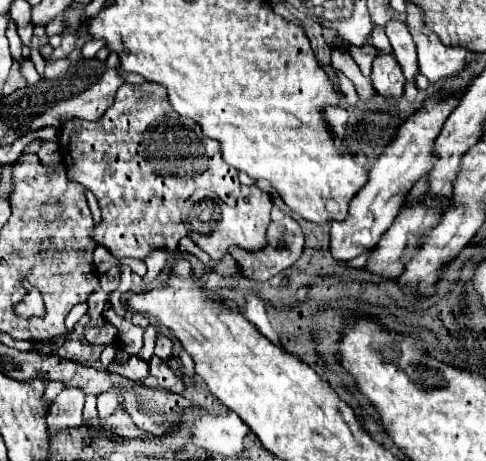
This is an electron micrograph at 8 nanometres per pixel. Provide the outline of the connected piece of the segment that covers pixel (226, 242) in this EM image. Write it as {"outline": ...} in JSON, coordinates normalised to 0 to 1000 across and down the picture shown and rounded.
{"outline":[[[519,399],[519,403],[498,403],[494,412],[498,421],[490,425],[490,443],[481,451],[461,451],[457,460],[449,460],[444,482],[436,486],[436,464],[420,464],[412,477],[416,490],[403,490],[407,499],[416,499],[416,508],[407,508],[407,516],[395,516],[420,547],[432,551],[436,564],[453,564],[465,542],[473,534],[494,534],[494,538],[510,538],[510,542],[531,542],[547,529],[547,495],[556,486],[556,456],[560,456],[560,434],[556,421],[543,416],[535,403]]]}

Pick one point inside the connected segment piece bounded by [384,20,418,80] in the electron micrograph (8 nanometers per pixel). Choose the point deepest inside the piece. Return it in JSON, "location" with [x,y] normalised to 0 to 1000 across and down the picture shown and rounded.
{"location":[827,95]}

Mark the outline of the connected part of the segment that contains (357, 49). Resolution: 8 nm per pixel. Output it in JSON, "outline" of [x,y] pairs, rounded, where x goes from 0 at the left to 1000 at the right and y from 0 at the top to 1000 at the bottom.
{"outline":[[[753,95],[753,100],[716,100],[716,113],[728,121],[728,130],[741,143],[745,161],[757,165],[761,148],[765,148],[765,130],[774,121],[774,104],[765,95]]]}

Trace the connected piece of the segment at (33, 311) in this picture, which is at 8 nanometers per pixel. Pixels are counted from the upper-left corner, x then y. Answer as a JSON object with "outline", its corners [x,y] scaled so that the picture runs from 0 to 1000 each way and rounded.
{"outline":[[[49,612],[58,638],[53,646],[33,664],[33,677],[49,690],[62,690],[62,685],[86,685],[91,681],[91,655],[86,655],[86,642],[78,629],[70,629],[58,612]]]}

